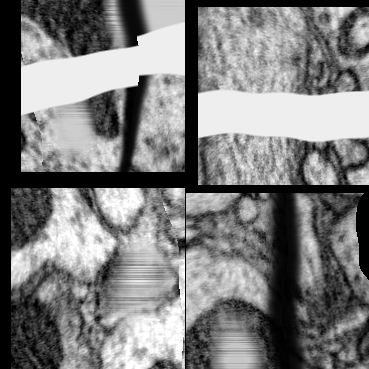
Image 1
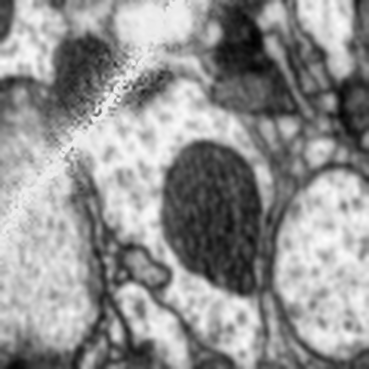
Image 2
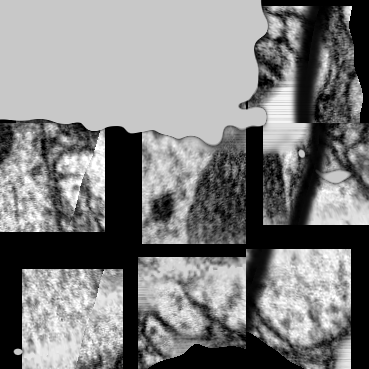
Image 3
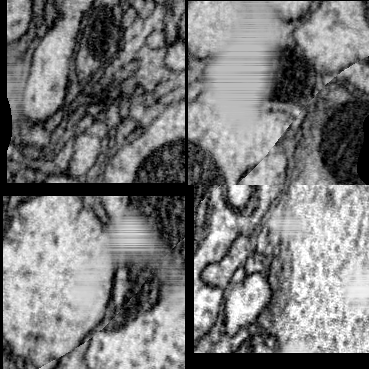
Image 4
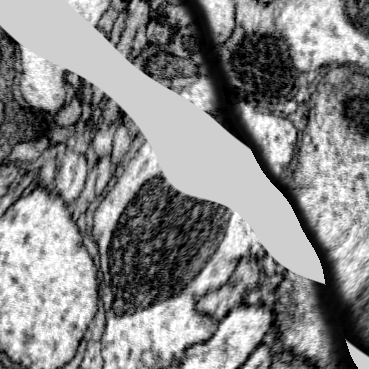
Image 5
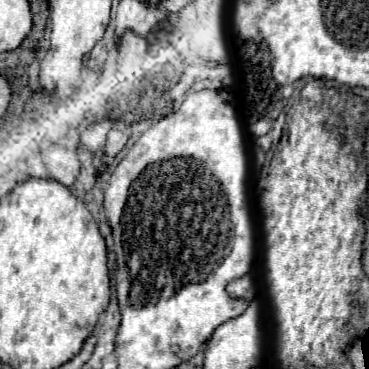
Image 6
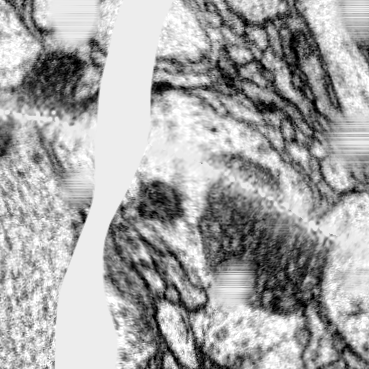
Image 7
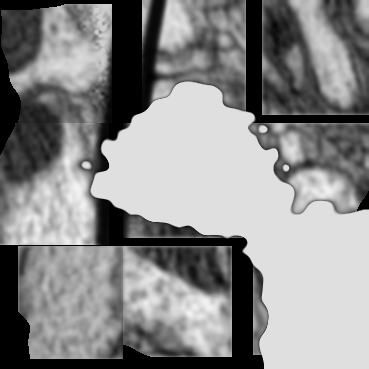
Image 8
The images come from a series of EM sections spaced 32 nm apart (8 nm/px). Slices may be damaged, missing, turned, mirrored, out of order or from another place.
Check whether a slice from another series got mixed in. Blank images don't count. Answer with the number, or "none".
none

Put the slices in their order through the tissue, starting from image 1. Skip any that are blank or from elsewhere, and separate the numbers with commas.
1, 4, 8, 7, 3, 5, 6, 2

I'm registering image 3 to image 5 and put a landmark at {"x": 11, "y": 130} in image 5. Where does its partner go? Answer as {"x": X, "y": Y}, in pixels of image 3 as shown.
{"x": 337, "y": 111}

